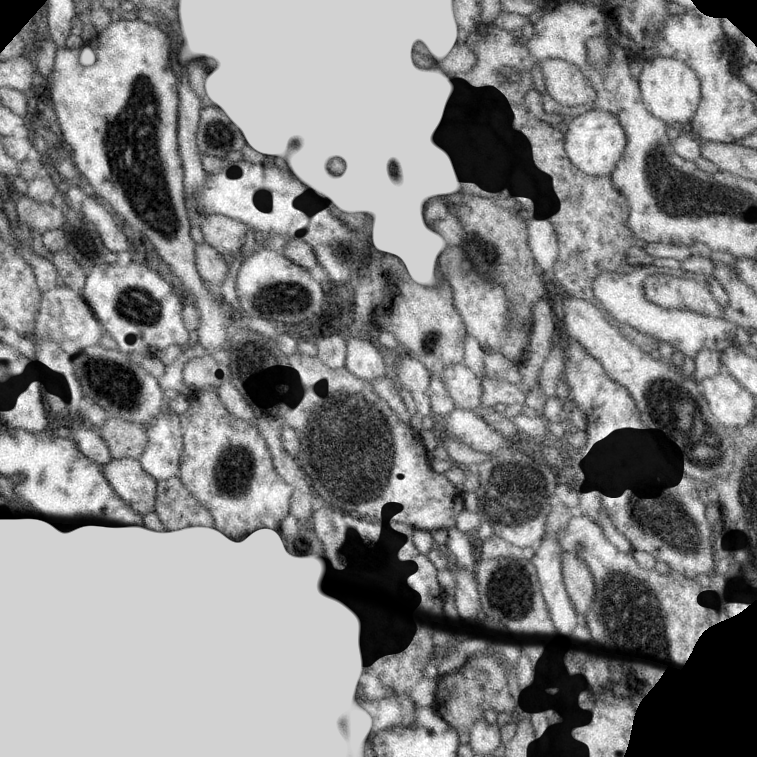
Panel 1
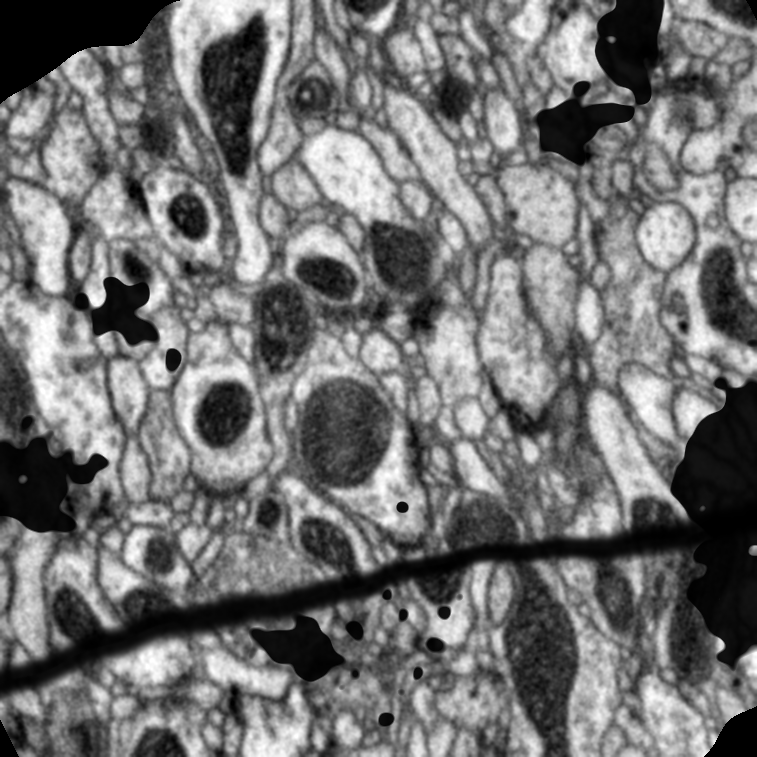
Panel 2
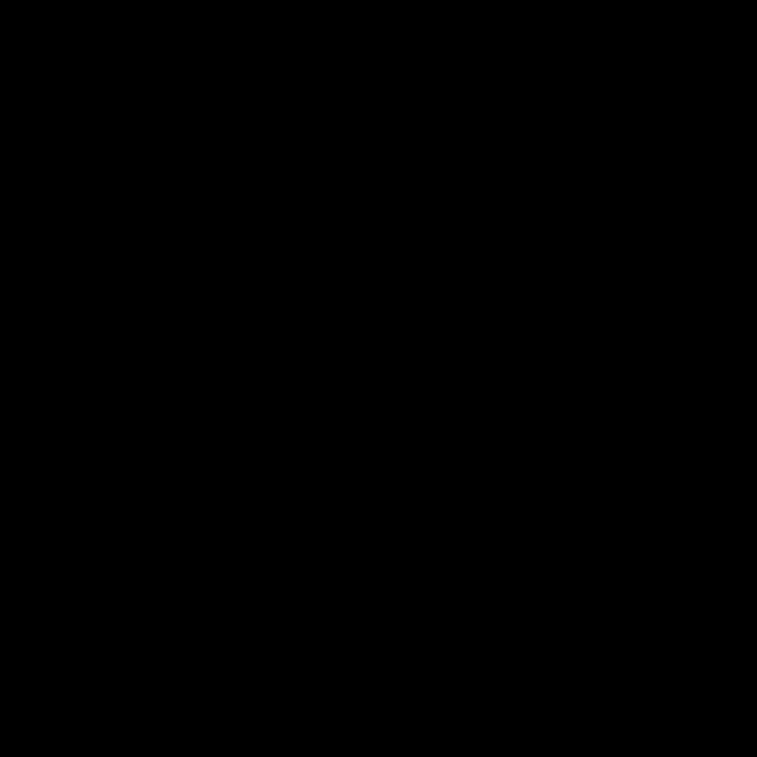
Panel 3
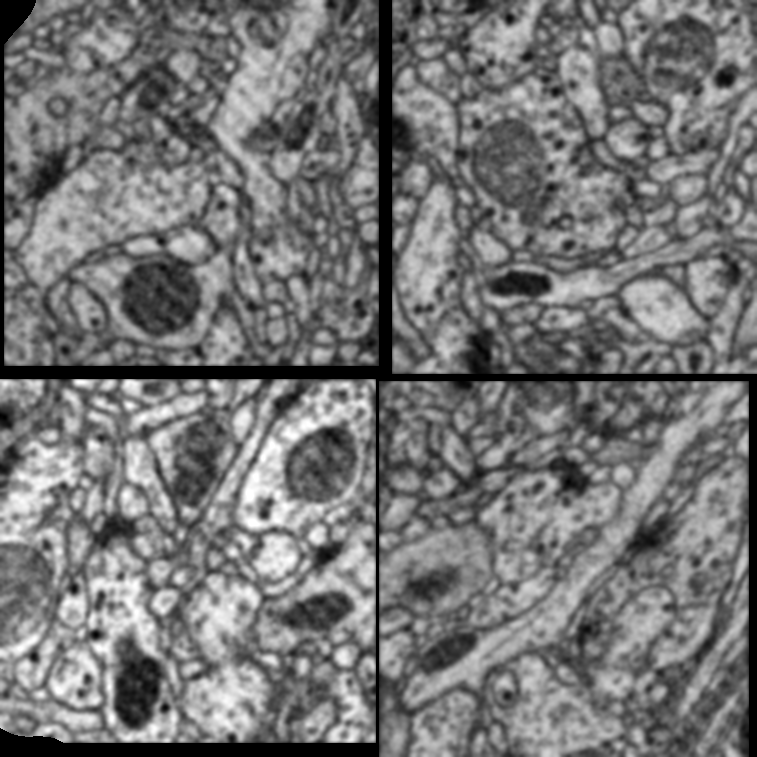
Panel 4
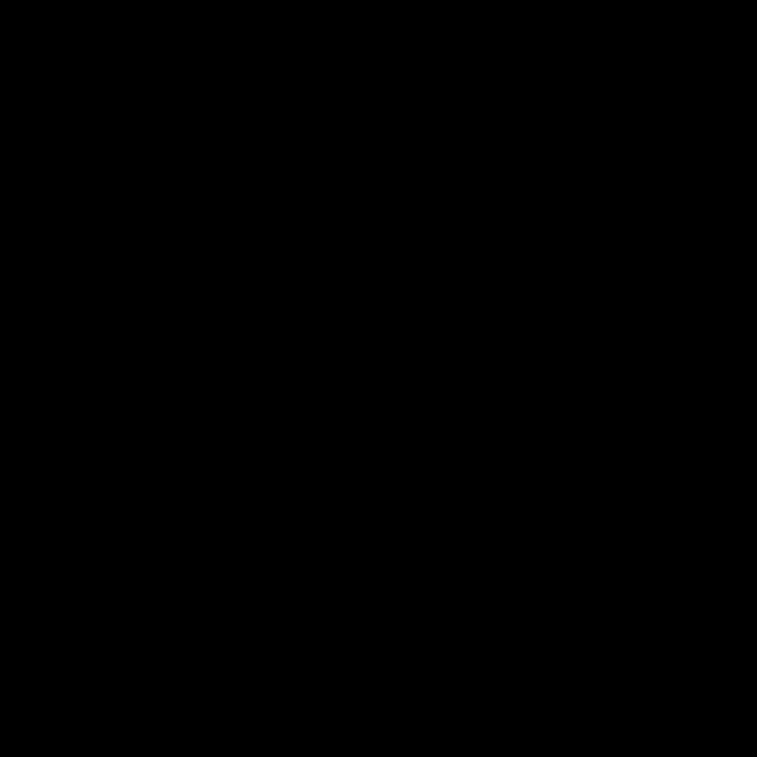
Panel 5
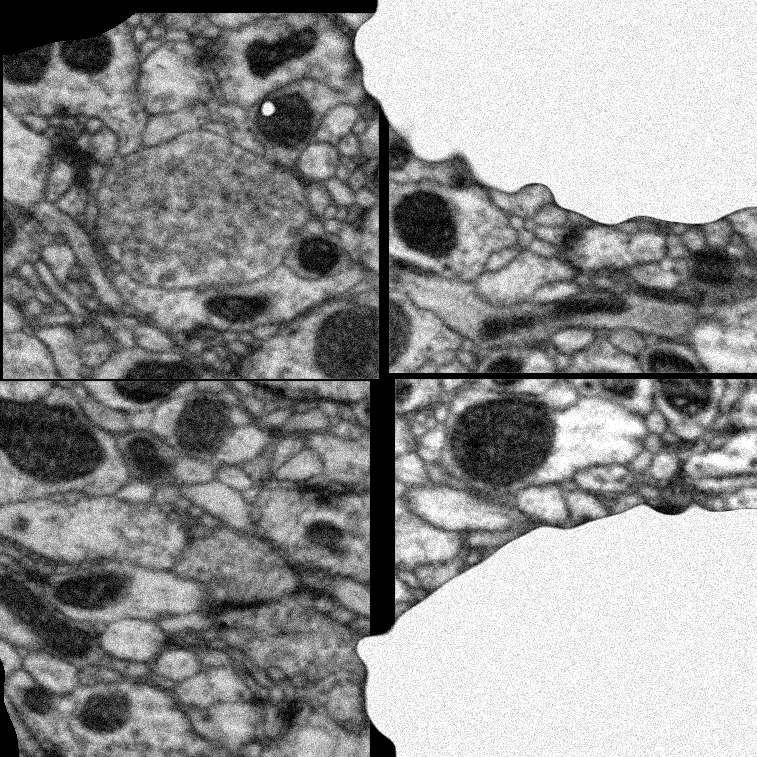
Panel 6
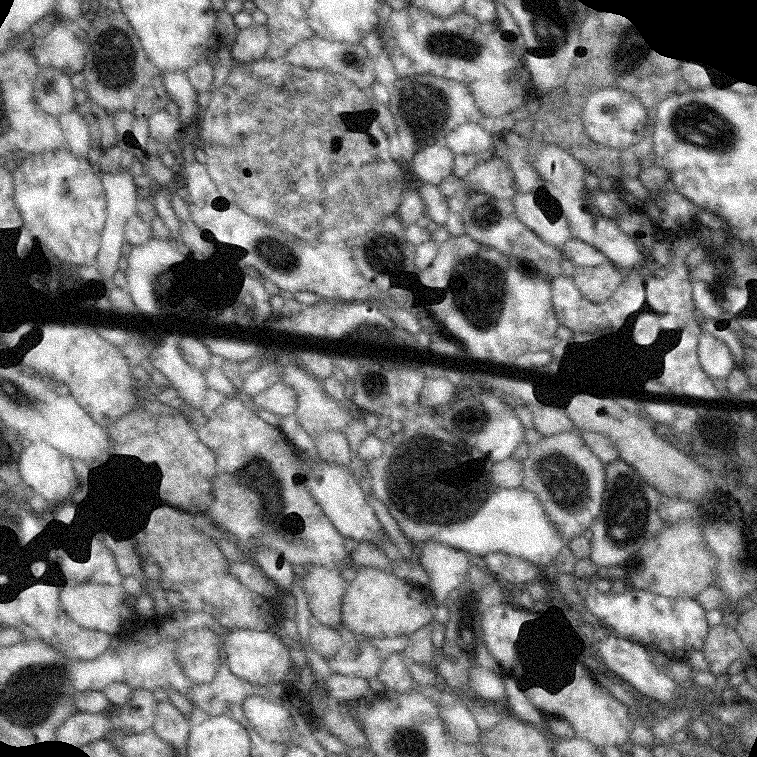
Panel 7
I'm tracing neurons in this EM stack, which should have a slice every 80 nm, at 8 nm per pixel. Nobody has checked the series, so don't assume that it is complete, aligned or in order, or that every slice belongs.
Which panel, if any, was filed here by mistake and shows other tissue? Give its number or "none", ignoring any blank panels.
4

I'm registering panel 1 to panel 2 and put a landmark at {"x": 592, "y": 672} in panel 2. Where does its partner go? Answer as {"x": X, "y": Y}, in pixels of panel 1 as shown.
{"x": 685, "y": 615}

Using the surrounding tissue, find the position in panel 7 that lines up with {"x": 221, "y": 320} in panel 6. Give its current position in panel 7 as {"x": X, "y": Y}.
{"x": 271, "y": 262}

